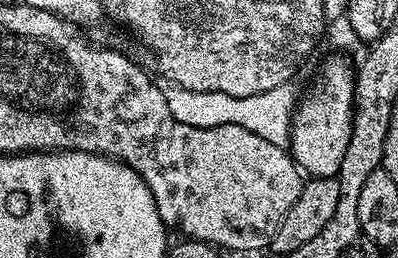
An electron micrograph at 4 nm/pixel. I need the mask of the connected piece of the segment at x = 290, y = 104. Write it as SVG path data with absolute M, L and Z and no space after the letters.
M161 79L159 86L171 117L175 117L175 121L183 121L183 125L243 125L243 129L259 133L263 141L271 141L280 147L285 147L289 142L289 127L293 124L293 113L299 102L299 91L293 88L292 82L275 85L275 89L267 89L267 93L255 93L251 97L231 97L218 91L183 89L170 79Z

